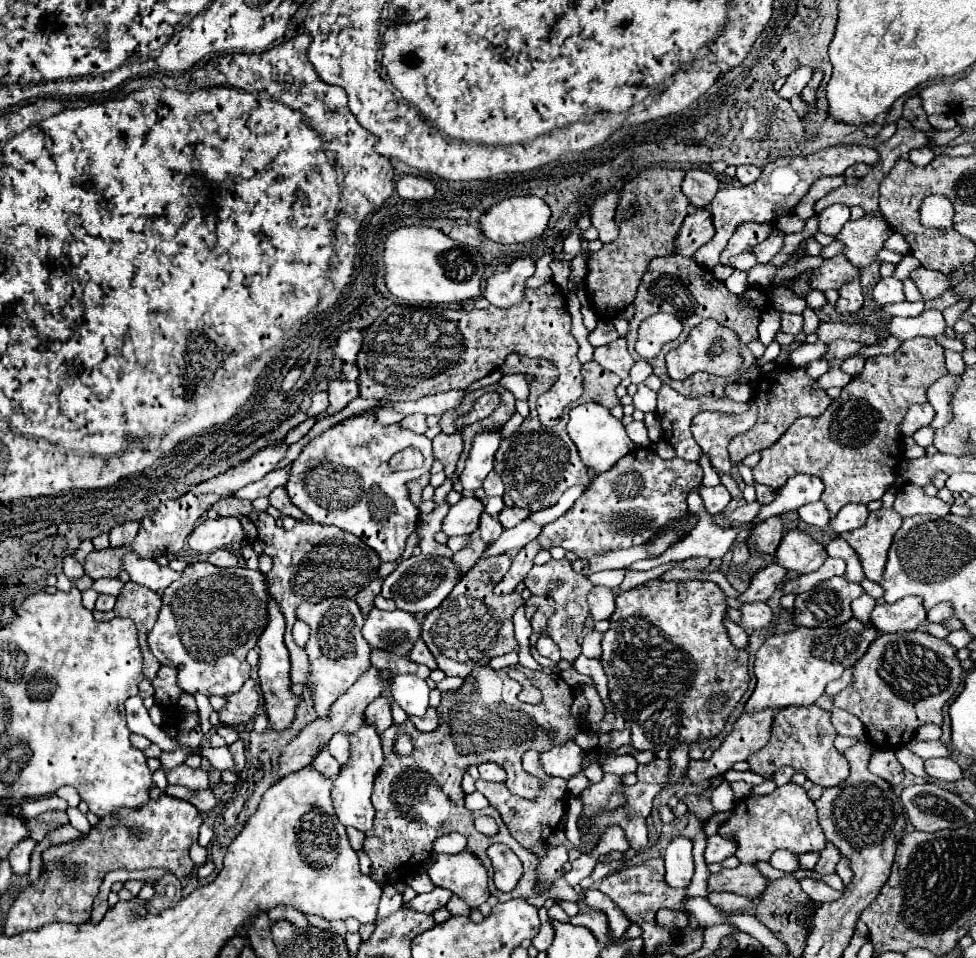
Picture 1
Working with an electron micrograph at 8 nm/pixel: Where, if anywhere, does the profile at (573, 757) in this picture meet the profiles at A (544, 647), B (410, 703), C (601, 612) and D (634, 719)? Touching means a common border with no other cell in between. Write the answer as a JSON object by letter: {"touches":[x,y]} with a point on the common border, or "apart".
{"A":"apart","B":"apart","C":"apart","D":"apart"}

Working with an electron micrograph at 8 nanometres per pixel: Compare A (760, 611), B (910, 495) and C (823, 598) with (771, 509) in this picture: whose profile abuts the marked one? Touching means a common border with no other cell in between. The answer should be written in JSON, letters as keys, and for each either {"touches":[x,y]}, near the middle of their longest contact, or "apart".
{"A":"apart","B":"apart","C":"apart"}

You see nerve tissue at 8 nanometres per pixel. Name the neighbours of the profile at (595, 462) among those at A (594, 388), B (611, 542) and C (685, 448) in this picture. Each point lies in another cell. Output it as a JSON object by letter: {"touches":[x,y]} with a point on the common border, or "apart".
{"A":{"touches":[594,402]},"B":{"touches":[616,462]},"C":"apart"}

